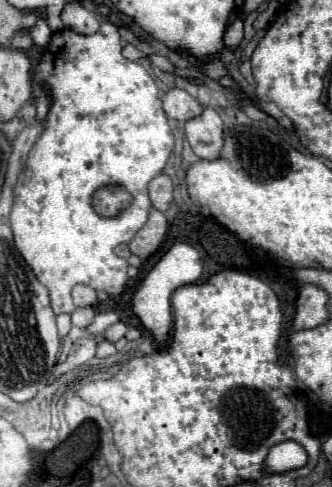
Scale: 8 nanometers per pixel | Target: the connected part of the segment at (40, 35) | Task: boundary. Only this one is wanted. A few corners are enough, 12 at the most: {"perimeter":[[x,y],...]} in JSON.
{"perimeter":[[43,18],[35,22],[29,36],[35,46],[45,46],[53,32]]}

